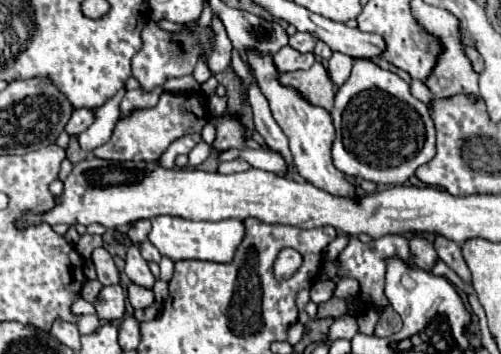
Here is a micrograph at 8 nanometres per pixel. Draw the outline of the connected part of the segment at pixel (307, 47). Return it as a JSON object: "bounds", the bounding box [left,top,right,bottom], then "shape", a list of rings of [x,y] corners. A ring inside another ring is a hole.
{"bounds":[289,33,317,53],"shape":[[[295,33],[293,37],[289,37],[289,45],[301,53],[309,53],[315,49],[317,37],[313,33]]]}

